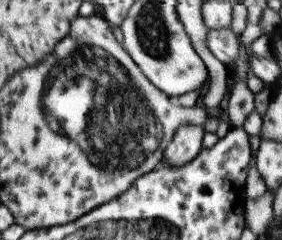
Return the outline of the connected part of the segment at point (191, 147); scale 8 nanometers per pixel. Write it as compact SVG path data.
M183 124L173 132L171 141L164 149L165 162L173 166L181 166L193 160L202 148L202 124Z

